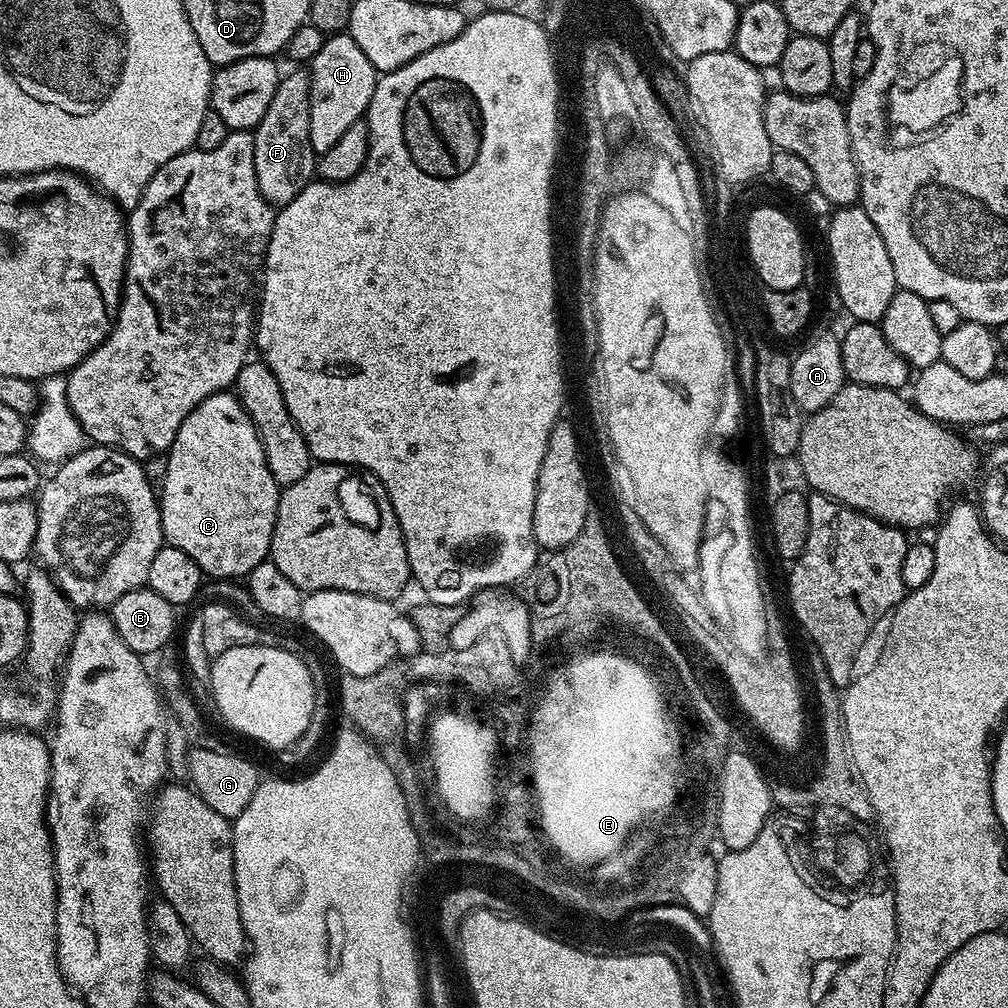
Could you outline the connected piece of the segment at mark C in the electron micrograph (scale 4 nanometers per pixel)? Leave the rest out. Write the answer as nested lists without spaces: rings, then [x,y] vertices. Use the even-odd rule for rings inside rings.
[[[225,390],[208,396],[194,410],[190,410],[190,414],[186,414],[186,422],[182,422],[182,426],[178,426],[178,434],[174,438],[172,447],[166,453],[167,460],[168,465],[164,468],[164,485],[161,488],[159,485],[158,488],[160,521],[162,522],[167,547],[182,550],[182,554],[190,554],[190,558],[194,558],[194,562],[200,567],[201,573],[205,577],[240,576],[240,578],[244,578],[247,577],[250,570],[254,570],[254,566],[265,563],[272,551],[274,522],[276,521],[276,511],[278,510],[282,488],[281,485],[276,483],[274,474],[270,474],[270,466],[266,462],[266,454],[260,441],[260,435],[254,426],[254,422],[240,405],[240,399],[231,391]]]

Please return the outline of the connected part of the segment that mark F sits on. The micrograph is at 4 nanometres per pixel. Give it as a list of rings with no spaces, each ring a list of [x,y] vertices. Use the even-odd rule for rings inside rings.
[[[303,67],[293,69],[293,72],[283,73],[280,85],[274,90],[274,98],[270,98],[270,106],[266,106],[266,114],[262,114],[262,122],[258,122],[252,132],[258,190],[262,190],[262,198],[273,206],[283,206],[298,198],[317,175],[318,156],[312,151],[310,142],[312,78]]]

